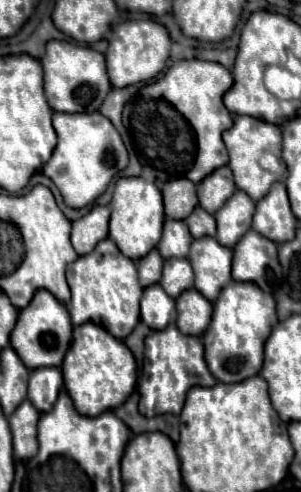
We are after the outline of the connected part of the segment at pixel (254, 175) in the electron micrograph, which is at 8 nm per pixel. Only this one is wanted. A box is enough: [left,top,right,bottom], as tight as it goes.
[223,115,281,201]

